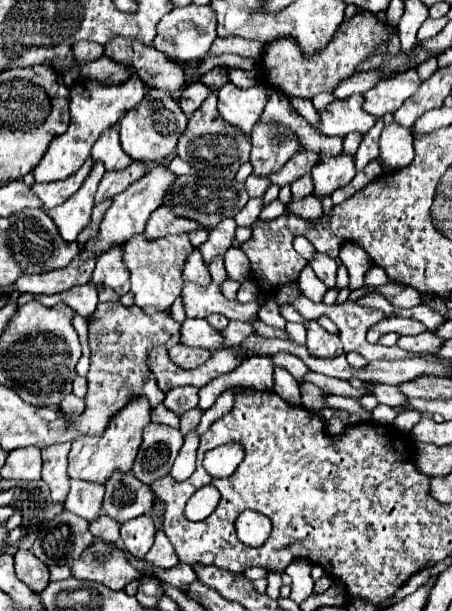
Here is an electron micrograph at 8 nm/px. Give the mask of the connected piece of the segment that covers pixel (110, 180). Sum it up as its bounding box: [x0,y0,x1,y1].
[95,162,145,204]

